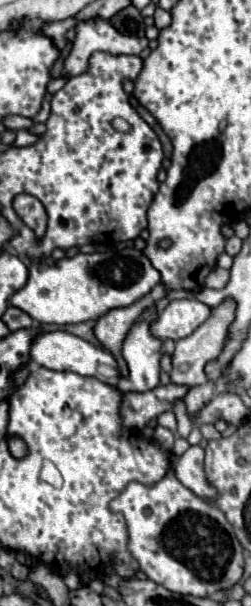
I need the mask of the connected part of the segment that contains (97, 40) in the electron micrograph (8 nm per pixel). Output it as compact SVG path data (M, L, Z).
M107 20L79 22L73 50L65 60L65 74L79 76L87 72L93 52L139 56L147 48L147 42L147 38L119 34Z

